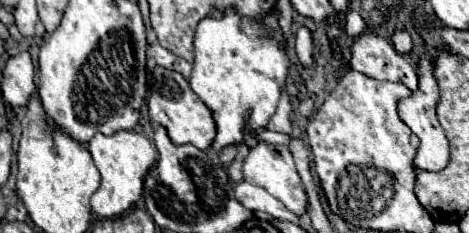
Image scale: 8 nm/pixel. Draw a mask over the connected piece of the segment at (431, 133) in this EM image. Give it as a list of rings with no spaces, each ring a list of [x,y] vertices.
[[[429,56],[421,58],[418,63],[417,74],[419,88],[417,88],[411,96],[399,100],[397,110],[399,110],[399,118],[401,118],[401,120],[419,136],[419,140],[421,140],[421,146],[419,146],[419,150],[417,150],[417,156],[415,156],[413,164],[415,164],[417,168],[433,170],[433,172],[435,172],[435,170],[443,170],[443,168],[447,166],[447,162],[449,162],[449,142],[447,142],[445,132],[443,132],[443,128],[441,128],[441,124],[439,124],[439,120],[437,120],[437,114],[435,114],[435,106],[437,106],[437,102],[439,102],[439,86],[437,86],[437,82],[435,82],[435,66],[433,66],[433,60],[431,60]]]

